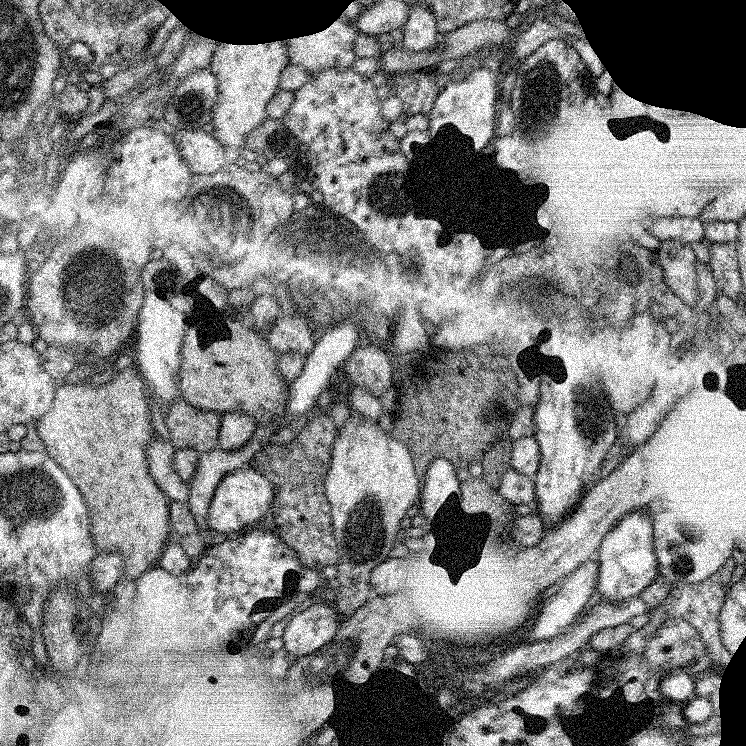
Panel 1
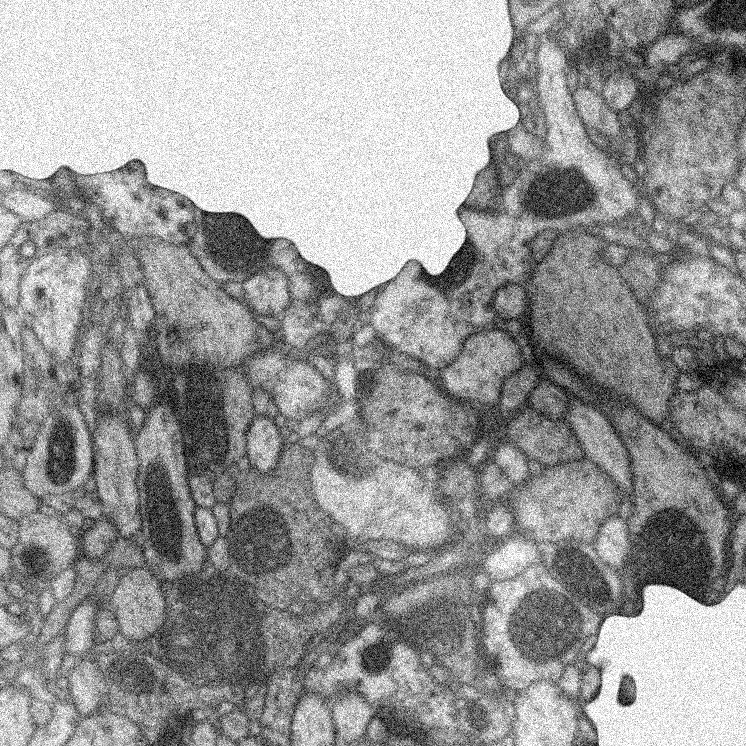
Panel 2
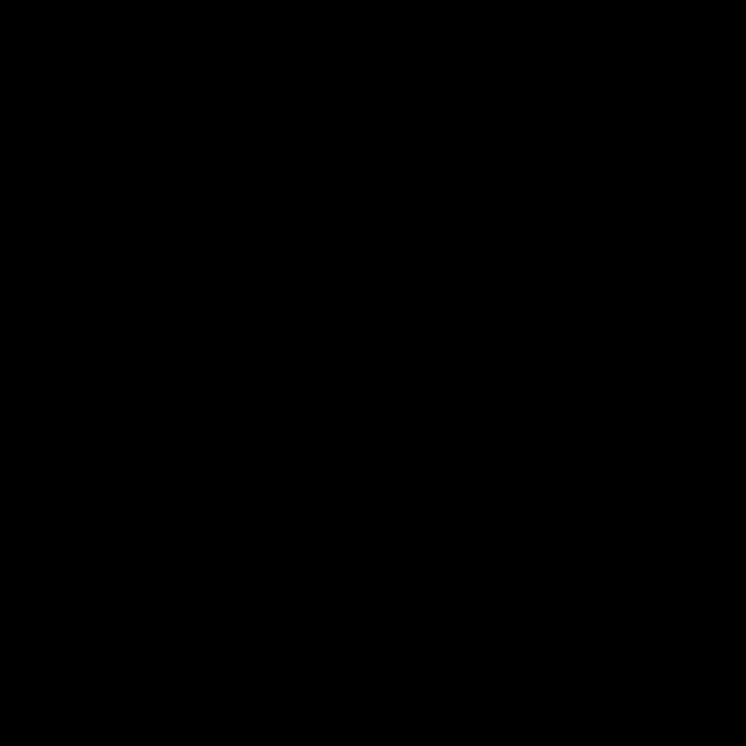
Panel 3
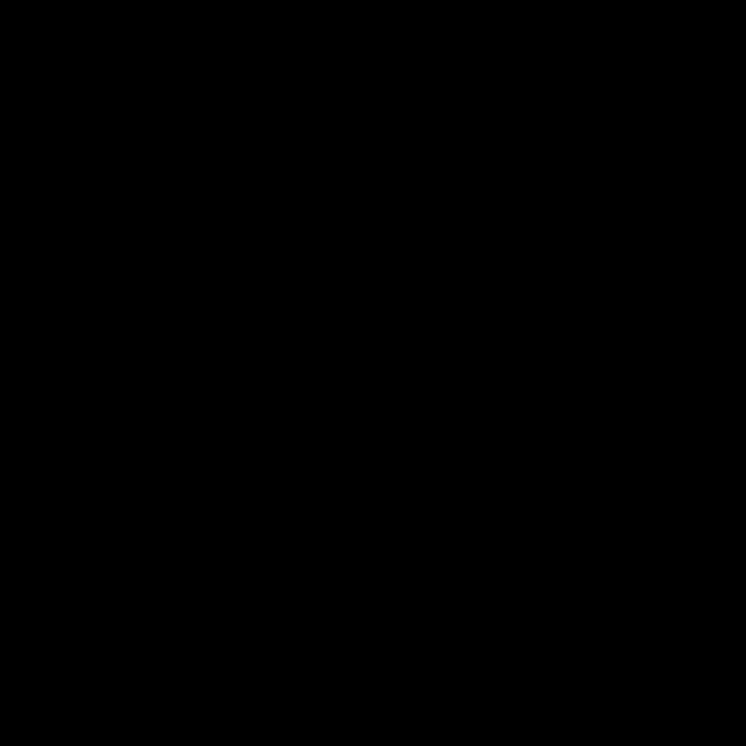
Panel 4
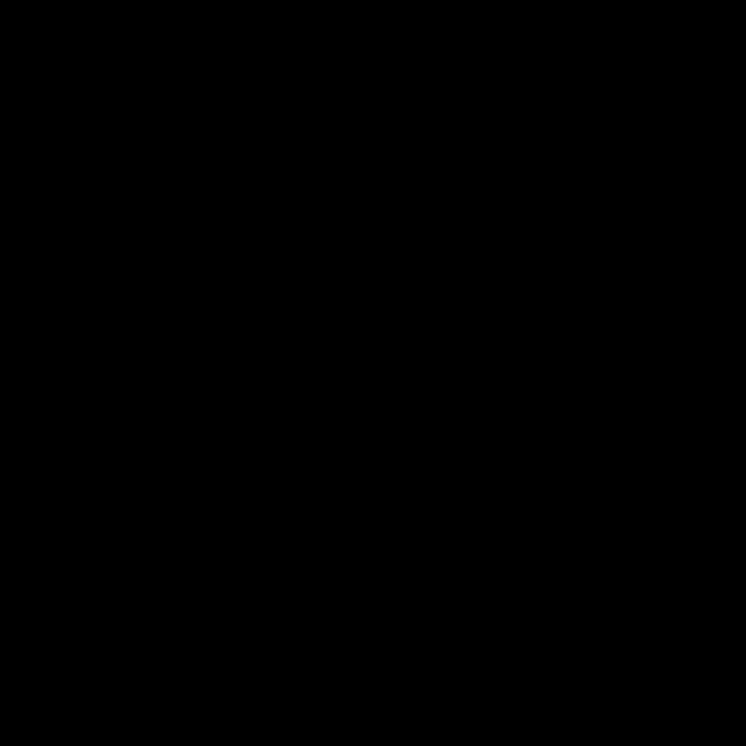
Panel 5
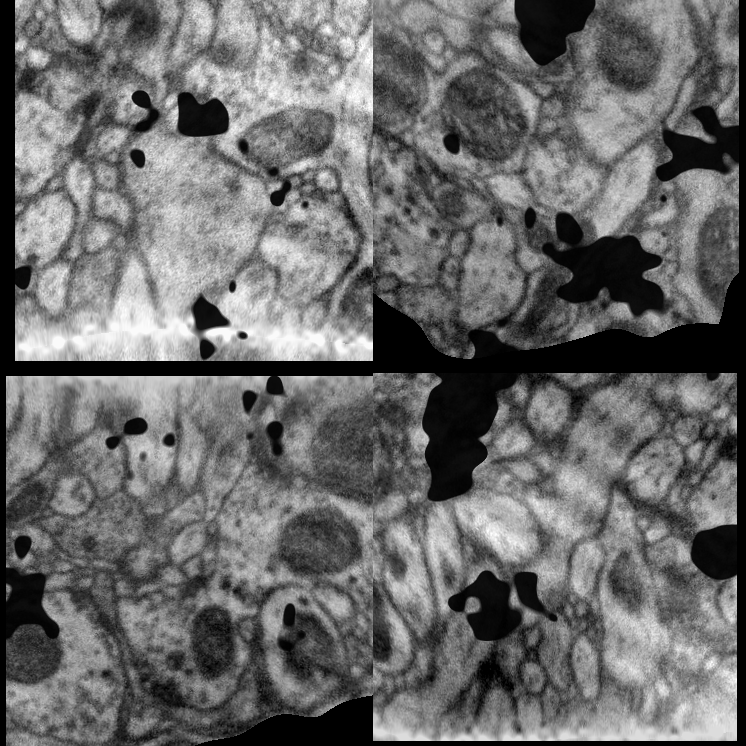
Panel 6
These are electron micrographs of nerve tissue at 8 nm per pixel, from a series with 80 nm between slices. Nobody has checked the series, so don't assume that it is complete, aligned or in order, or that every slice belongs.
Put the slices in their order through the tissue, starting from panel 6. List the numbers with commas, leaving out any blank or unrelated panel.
6, 1, 2

